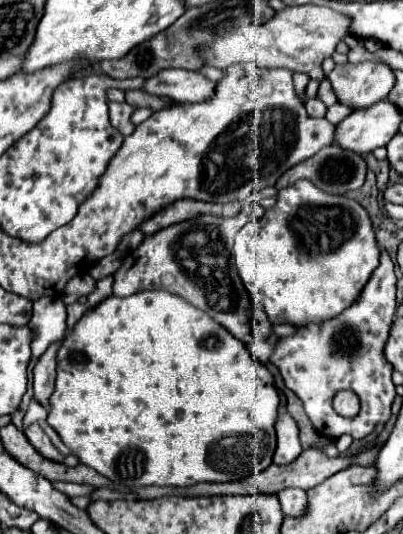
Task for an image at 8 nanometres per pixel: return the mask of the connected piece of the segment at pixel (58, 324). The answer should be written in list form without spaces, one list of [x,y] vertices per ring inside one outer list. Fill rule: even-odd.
[[[40,298],[34,302],[28,328],[34,330],[32,356],[40,356],[50,344],[60,342],[68,330],[66,306],[60,298]]]

